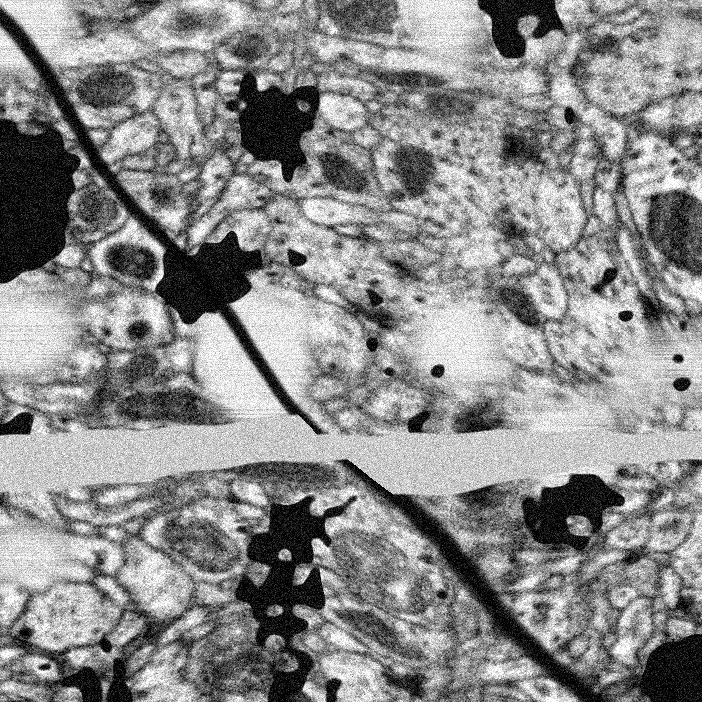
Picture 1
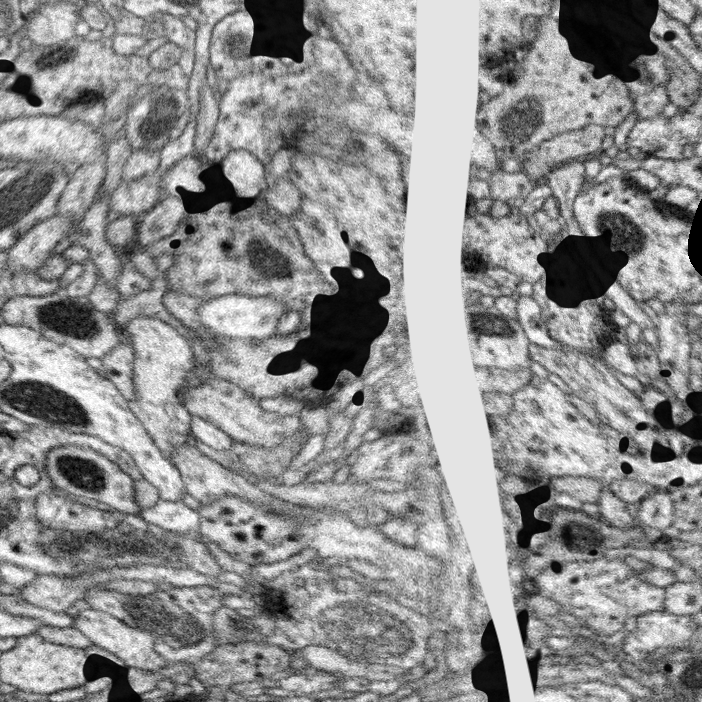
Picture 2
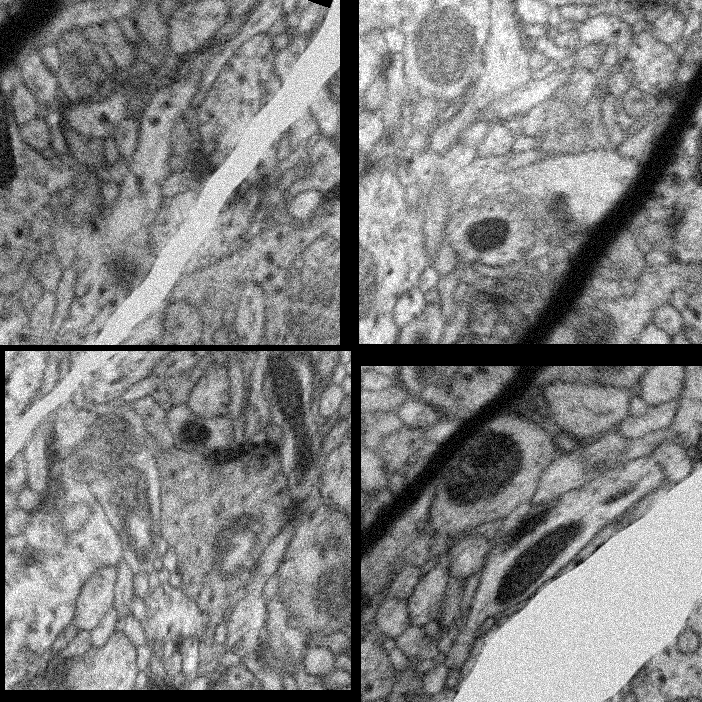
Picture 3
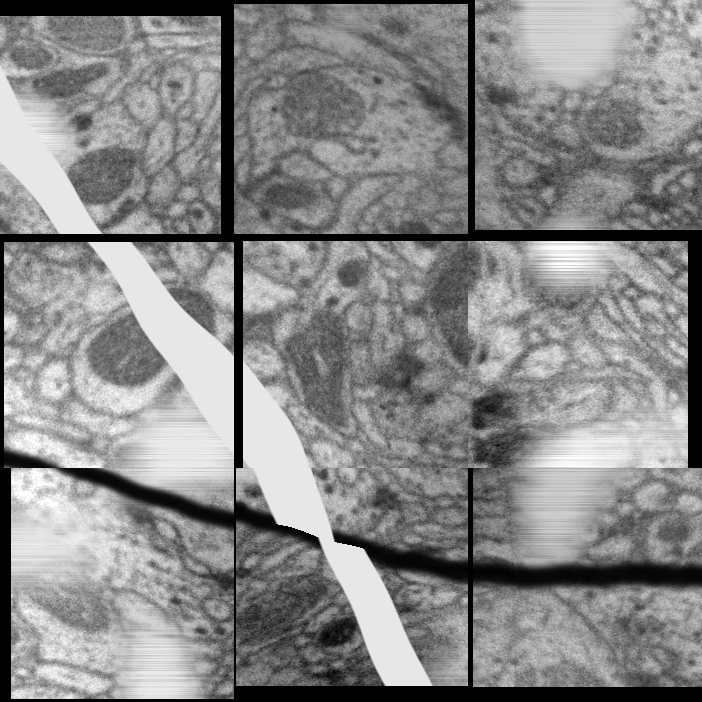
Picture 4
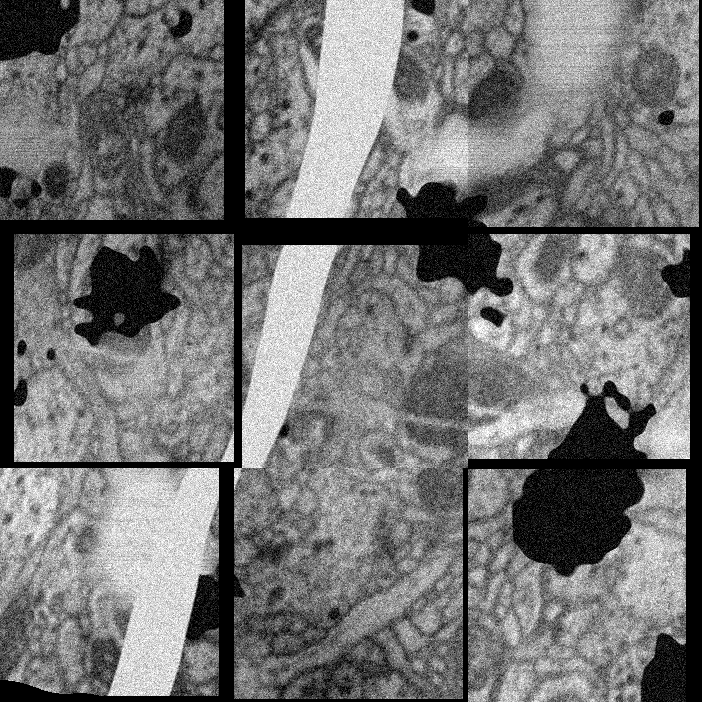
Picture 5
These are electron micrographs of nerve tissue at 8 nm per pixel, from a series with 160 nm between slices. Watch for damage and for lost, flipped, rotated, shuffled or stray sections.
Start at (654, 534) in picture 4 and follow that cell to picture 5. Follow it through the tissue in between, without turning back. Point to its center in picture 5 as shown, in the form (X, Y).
(95, 499)

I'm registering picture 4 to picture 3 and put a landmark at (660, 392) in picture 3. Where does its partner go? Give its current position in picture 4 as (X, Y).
(316, 446)

